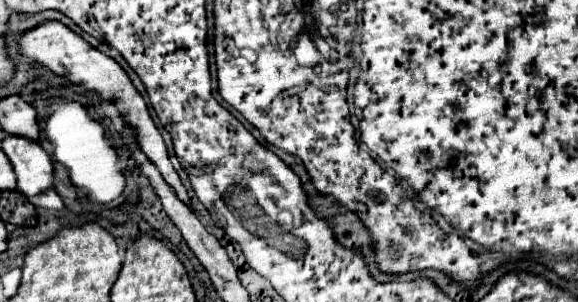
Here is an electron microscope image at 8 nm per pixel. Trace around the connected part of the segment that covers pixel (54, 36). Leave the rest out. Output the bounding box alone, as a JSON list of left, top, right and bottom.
[17,21,189,203]

